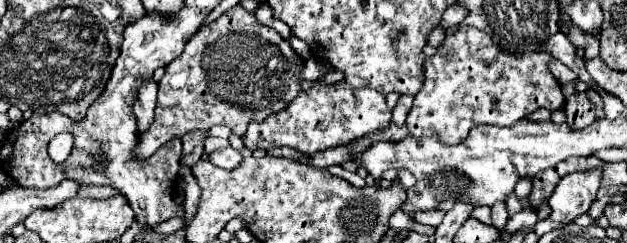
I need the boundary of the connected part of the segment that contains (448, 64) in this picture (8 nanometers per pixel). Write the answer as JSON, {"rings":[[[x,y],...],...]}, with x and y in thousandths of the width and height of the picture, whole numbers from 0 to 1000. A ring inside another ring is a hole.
{"rings":[[[754,111],[732,119],[710,152],[691,235],[678,243],[678,366],[671,358],[662,391],[649,473],[649,531],[659,564],[703,556],[710,588],[729,588],[764,506],[815,514],[860,440],[885,457],[901,399],[892,333],[876,292],[882,243],[876,210],[809,226],[777,136]]]}

